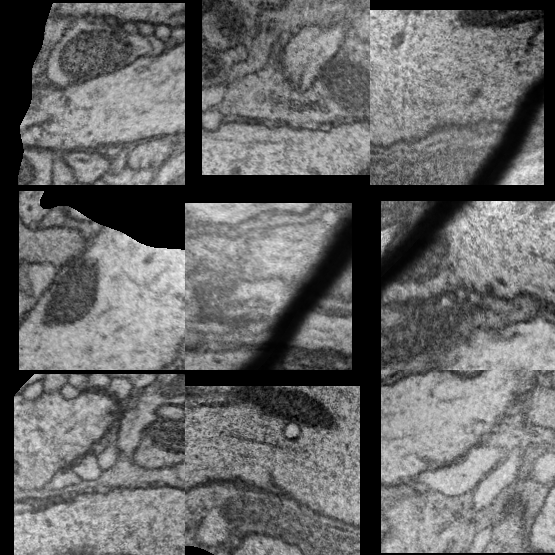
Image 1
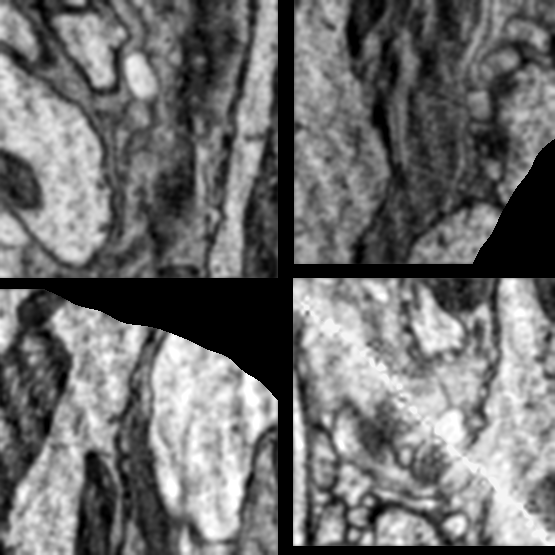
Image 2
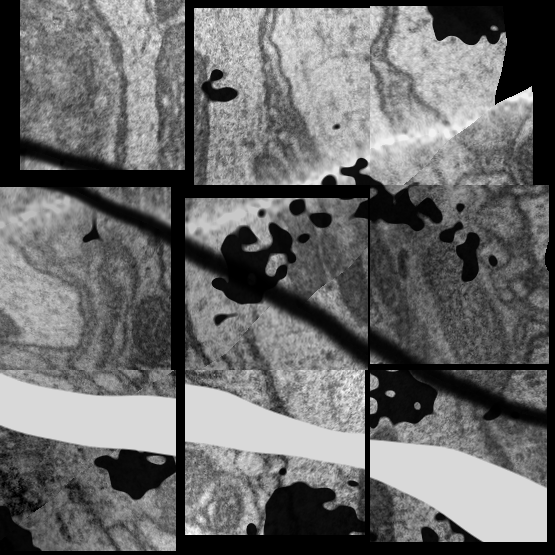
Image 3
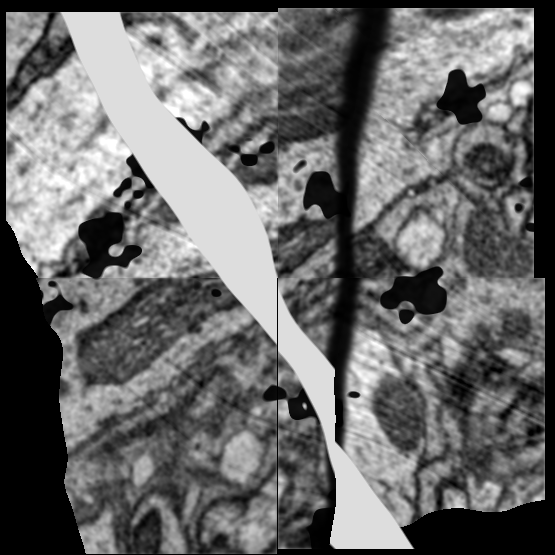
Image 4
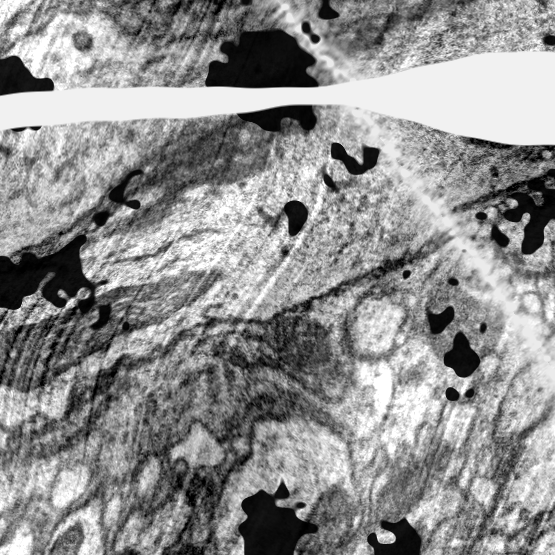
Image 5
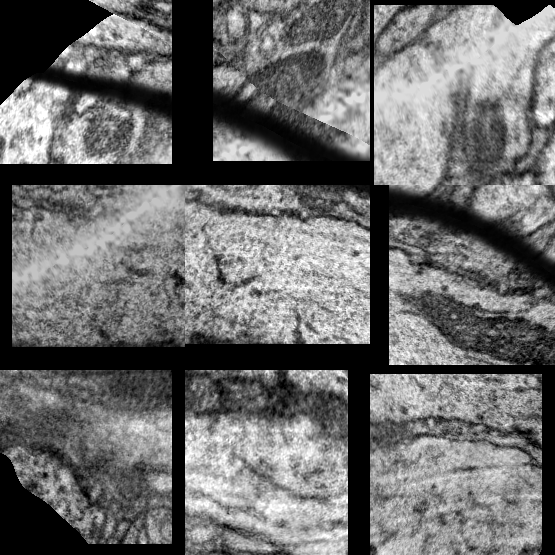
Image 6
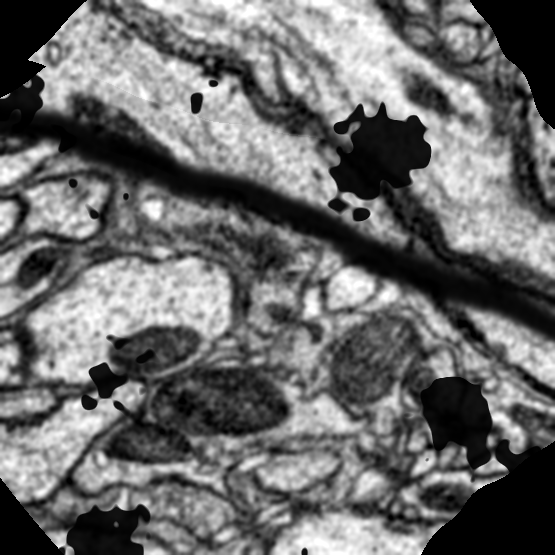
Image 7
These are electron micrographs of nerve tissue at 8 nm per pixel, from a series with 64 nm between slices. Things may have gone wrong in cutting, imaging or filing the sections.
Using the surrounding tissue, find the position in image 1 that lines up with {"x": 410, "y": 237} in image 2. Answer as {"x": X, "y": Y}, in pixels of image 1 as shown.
{"x": 296, "y": 544}

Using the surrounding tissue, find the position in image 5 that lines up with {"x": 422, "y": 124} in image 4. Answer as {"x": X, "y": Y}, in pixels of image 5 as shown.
{"x": 432, "y": 244}

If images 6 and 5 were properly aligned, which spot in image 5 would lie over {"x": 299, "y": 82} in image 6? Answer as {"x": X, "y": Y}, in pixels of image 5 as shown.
{"x": 391, "y": 506}

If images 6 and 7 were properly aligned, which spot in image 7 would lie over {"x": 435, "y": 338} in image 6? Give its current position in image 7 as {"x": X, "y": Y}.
{"x": 193, "y": 155}

